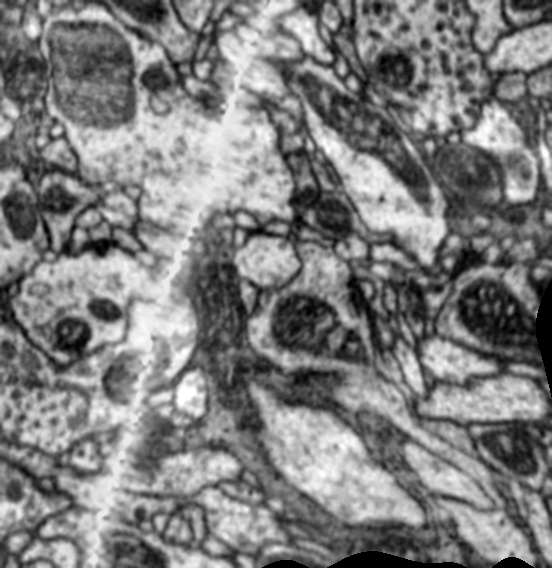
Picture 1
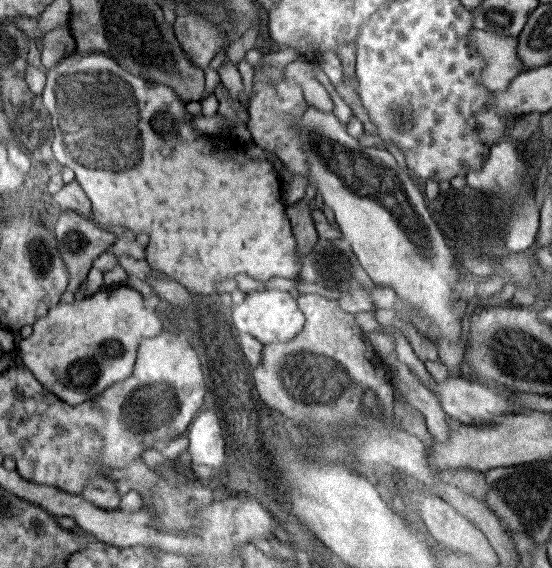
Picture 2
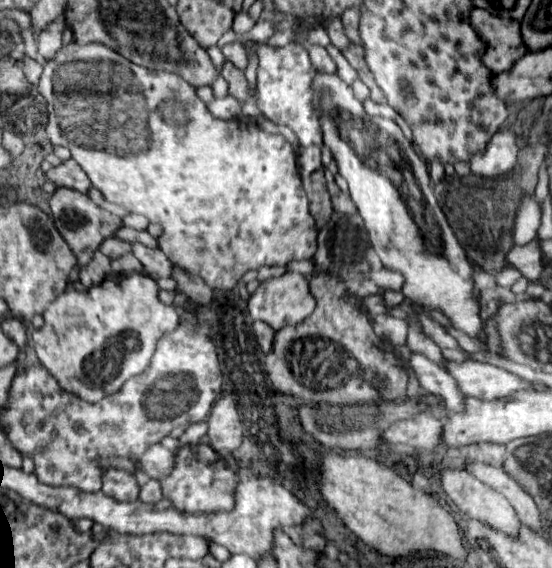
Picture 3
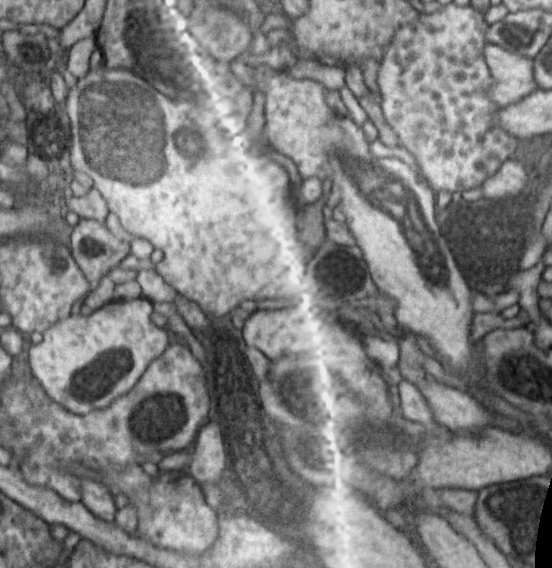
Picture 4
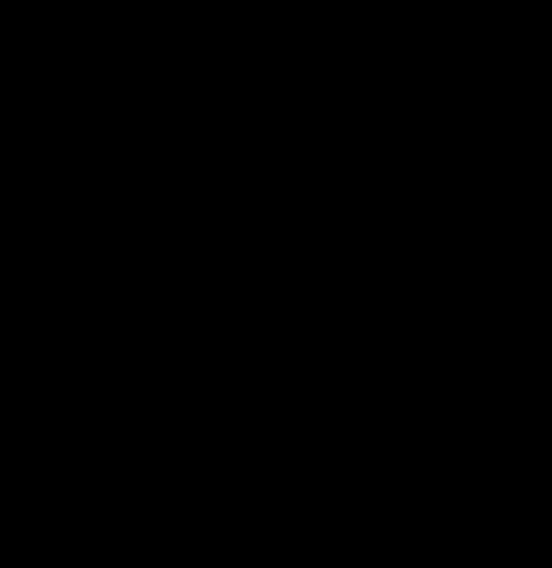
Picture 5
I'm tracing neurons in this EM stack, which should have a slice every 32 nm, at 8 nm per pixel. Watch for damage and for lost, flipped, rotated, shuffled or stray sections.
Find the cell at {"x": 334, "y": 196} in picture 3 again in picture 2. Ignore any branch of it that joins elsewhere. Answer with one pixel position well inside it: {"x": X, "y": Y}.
{"x": 327, "y": 231}

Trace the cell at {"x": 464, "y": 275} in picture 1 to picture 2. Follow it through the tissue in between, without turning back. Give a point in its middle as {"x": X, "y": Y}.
{"x": 510, "y": 345}

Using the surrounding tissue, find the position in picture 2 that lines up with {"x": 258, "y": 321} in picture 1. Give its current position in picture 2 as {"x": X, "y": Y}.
{"x": 265, "y": 374}

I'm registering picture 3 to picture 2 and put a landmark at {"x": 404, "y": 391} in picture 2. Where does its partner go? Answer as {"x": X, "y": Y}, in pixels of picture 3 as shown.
{"x": 419, "y": 376}

